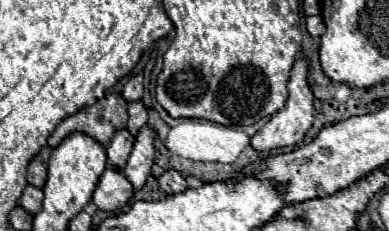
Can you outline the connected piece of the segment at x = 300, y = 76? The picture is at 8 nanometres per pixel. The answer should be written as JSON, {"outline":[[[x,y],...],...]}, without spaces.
{"outline":[[[299,58],[291,70],[291,78],[287,82],[287,90],[289,90],[289,98],[287,98],[287,104],[283,110],[275,112],[271,116],[271,120],[251,138],[251,148],[257,150],[257,152],[269,152],[273,148],[285,148],[285,146],[295,146],[299,142],[303,142],[307,130],[311,128],[313,124],[313,114],[315,114],[315,108],[313,108],[313,92],[307,84],[307,60],[305,58]]]}

